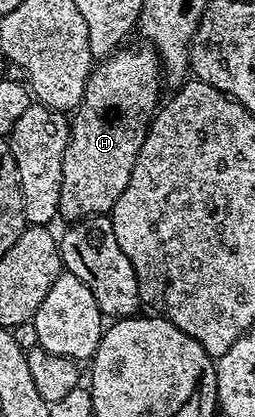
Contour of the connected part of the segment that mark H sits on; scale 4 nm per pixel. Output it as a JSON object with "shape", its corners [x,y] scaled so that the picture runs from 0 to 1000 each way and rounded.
{"shape":[[[467,113],[412,141],[388,141],[353,165],[329,235],[282,271],[275,329],[251,360],[251,417],[235,427],[227,487],[227,518],[259,525],[259,532],[443,511],[471,465],[486,465],[486,446],[502,446],[502,427],[518,427],[518,398],[533,398],[533,379],[549,369],[549,350],[565,350],[588,290],[627,257],[620,228],[635,221],[635,201],[620,194],[620,173],[631,175],[639,161],[624,127],[494,113]]]}

